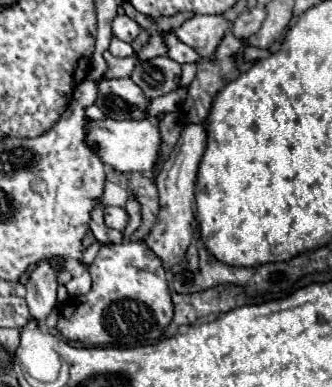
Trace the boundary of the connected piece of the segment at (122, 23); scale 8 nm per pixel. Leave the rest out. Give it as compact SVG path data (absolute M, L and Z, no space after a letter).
M115 16L111 22L111 28L113 28L113 36L123 42L133 42L141 32L141 26L129 16Z

